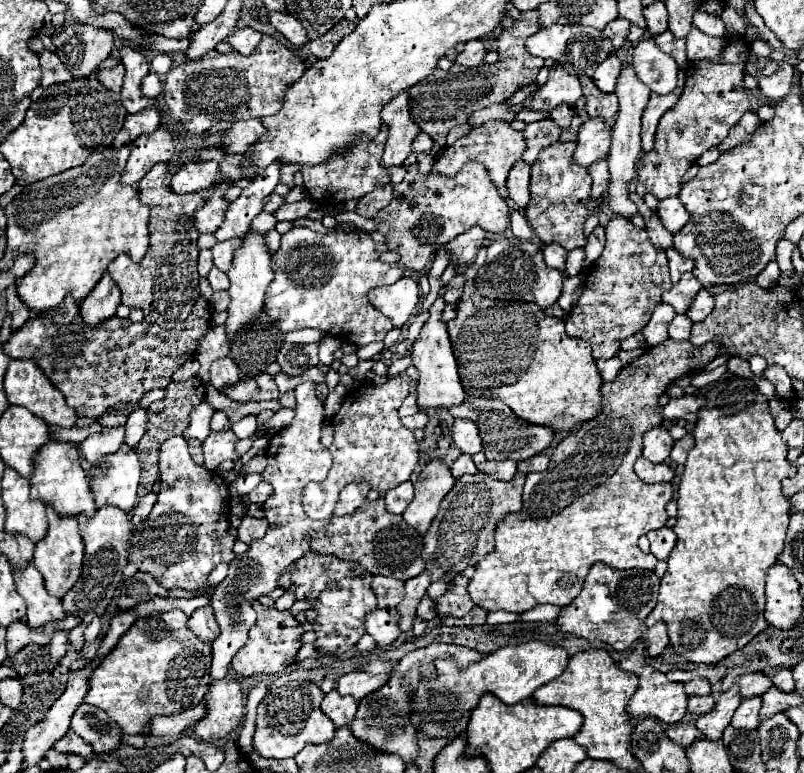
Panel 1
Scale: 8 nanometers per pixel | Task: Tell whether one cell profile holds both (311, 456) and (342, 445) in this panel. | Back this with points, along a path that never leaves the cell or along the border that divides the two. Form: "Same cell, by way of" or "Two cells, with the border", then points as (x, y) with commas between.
Two cells, with the border (328, 448), (332, 459), (330, 471), (322, 483), (312, 482), (304, 488), (302, 492), (302, 506), (304, 510)

